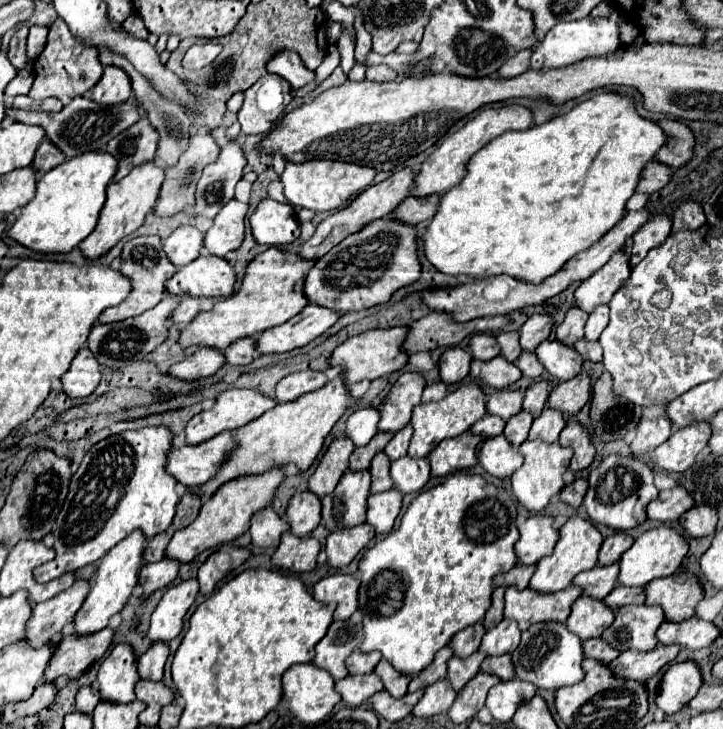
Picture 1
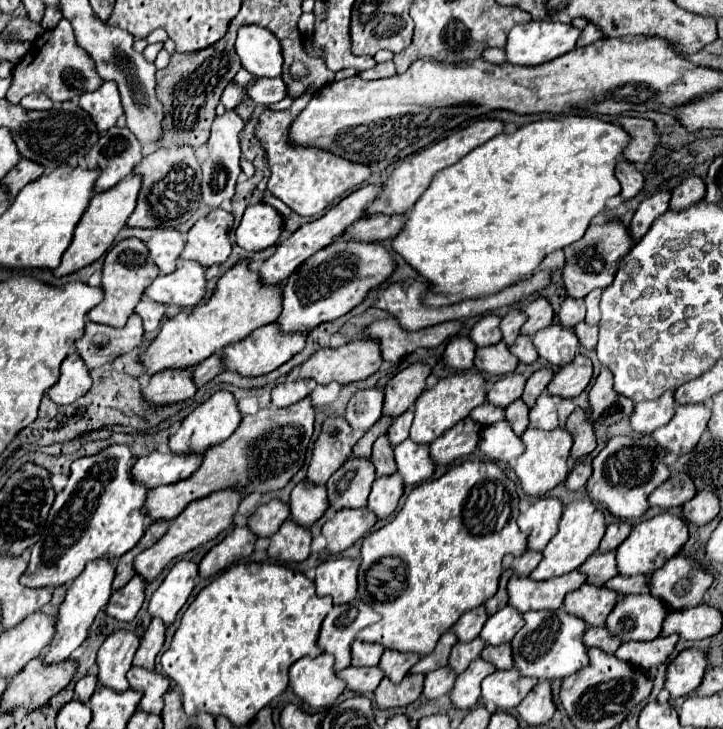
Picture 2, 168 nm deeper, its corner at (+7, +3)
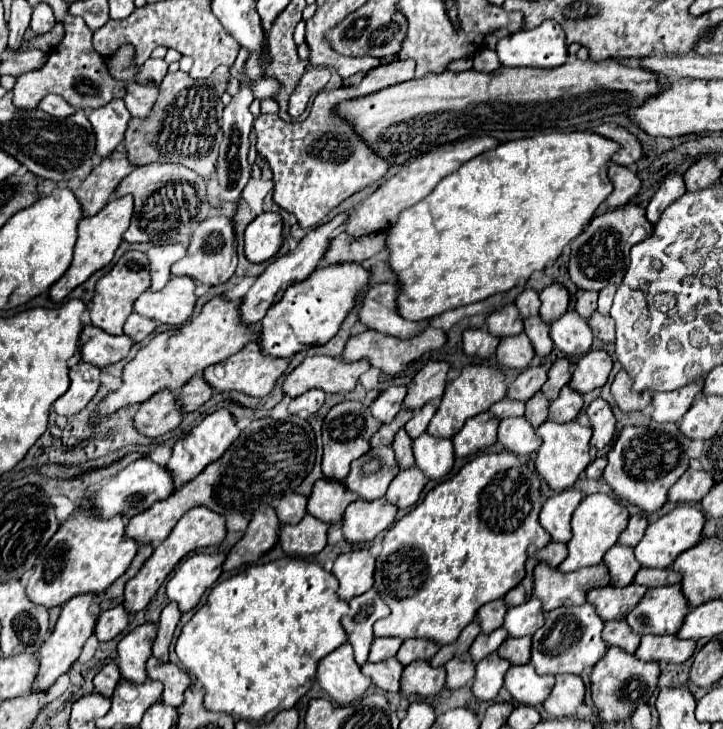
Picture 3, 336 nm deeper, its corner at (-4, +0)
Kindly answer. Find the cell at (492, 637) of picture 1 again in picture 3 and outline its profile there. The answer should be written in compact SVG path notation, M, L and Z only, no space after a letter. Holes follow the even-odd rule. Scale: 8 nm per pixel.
M531 597L523 605L511 607L505 615L503 627L509 631L511 637L525 637L533 635L539 627L545 623L545 613L541 607L541 601L537 597Z

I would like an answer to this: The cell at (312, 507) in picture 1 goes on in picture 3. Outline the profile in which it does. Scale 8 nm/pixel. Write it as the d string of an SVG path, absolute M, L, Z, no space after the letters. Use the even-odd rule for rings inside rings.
M319 479L309 497L307 511L325 523L337 523L343 519L347 505L355 499L355 491L347 491L343 483L333 479Z

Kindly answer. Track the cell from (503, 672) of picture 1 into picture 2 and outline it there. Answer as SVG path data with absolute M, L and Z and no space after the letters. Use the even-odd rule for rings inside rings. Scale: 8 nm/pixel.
M510 644L486 646L484 652L480 654L480 658L484 658L484 660L490 662L490 664L494 664L496 670L508 670L508 668L512 668L512 652L510 652Z

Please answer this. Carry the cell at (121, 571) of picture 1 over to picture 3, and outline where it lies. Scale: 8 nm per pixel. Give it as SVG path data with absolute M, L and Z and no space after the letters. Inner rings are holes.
M77 595L75 599L71 599L63 605L51 637L43 643L43 647L37 653L39 655L39 671L37 671L35 683L31 687L33 693L47 691L55 683L55 679L65 675L71 669L71 665L77 661L85 641L93 635L95 619L97 619L97 613L99 613L99 601L101 601L101 597L97 597L97 595Z

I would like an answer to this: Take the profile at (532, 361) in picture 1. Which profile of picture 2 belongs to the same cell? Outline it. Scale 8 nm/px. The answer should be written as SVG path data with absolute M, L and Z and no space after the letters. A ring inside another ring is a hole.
M518 336L516 342L510 346L510 352L516 354L518 360L524 364L532 364L538 358L538 352L536 352L536 348L528 336Z

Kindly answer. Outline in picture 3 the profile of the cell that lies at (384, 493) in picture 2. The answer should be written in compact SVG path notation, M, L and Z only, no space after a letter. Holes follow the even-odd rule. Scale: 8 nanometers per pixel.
M409 467L407 471L399 471L387 489L387 501L395 503L399 509L411 507L419 501L423 487L427 485L427 477L417 467Z

